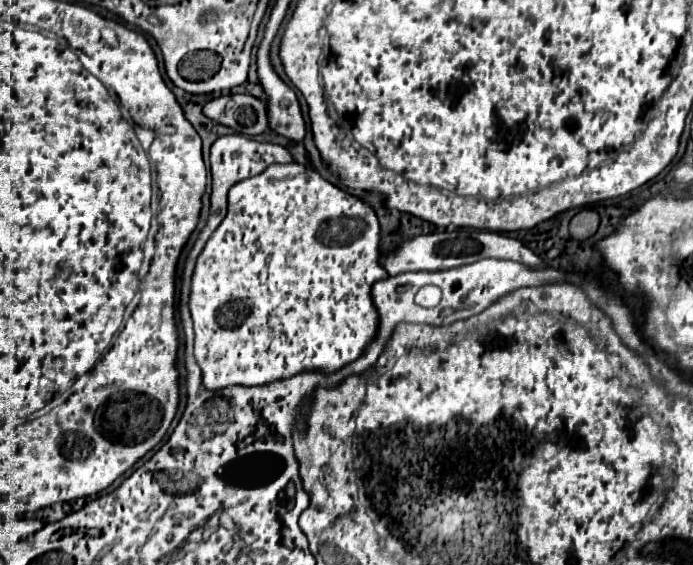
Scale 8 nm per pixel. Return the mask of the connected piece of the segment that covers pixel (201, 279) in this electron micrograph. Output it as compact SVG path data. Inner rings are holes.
M298 162L274 164L274 166L268 166L262 174L256 174L256 176L252 176L252 178L246 178L246 180L236 182L236 184L230 188L230 192L228 192L228 214L226 214L226 218L222 220L222 224L214 230L214 234L210 236L210 240L206 242L202 254L200 254L198 260L196 260L196 268L194 268L194 274L192 274L192 288L194 288L194 290L190 290L188 306L193 320L194 334L196 334L196 338L194 338L194 356L196 356L196 362L198 362L200 370L202 370L202 386L204 386L206 390L222 390L222 388L228 388L228 386L262 386L262 384L270 384L270 382L276 382L276 380L292 378L292 376L302 374L302 372L312 372L312 368L316 368L316 366L318 366L318 368L316 368L314 372L324 372L324 374L332 374L332 372L340 370L344 364L348 364L348 362L360 358L360 356L366 352L366 348L372 344L372 340L376 338L376 332L378 332L378 324L380 324L380 322L378 322L378 310L374 308L374 302L372 302L370 292L372 292L374 282L386 280L386 278L388 278L388 272L386 272L384 266L380 264L380 224L378 224L378 216L376 216L374 208L372 208L368 202L360 200L358 196L352 196L352 194L344 192L342 188L334 186L330 180L326 180L324 176L320 176L316 170L310 170L310 168L306 168L304 164L298 164Z

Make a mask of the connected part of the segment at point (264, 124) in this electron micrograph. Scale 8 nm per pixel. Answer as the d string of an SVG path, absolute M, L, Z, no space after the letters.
M228 94L214 98L204 106L204 114L210 120L230 126L234 132L246 136L262 134L268 128L268 106L252 94Z

